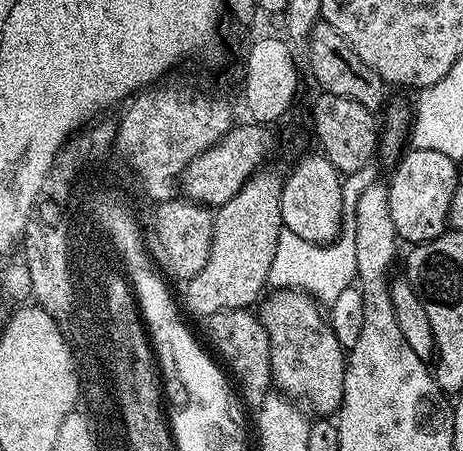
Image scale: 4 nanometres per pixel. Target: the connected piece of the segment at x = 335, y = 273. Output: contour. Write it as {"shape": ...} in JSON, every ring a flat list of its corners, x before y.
{"shape":[[369,165,349,174,340,184,344,206,344,226,340,236,332,243,302,241,298,233,284,230,278,237,278,249,274,249,274,265,270,265,268,287,272,289,299,289,307,293,317,304,327,305,342,293,342,289,353,286,358,276,356,266,356,206,358,197,366,193,371,183,377,182,375,166]]}

